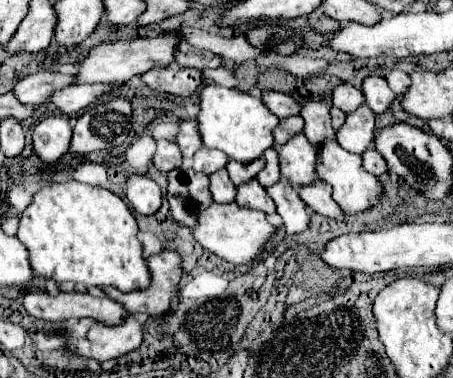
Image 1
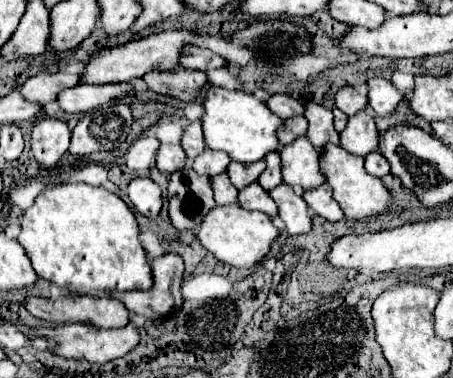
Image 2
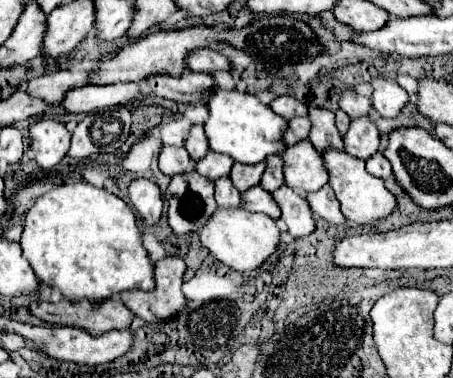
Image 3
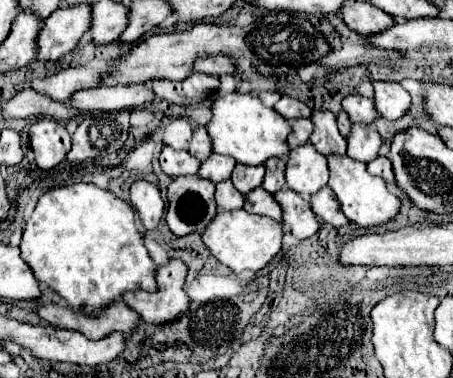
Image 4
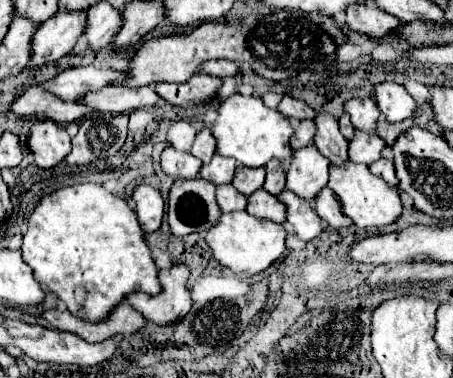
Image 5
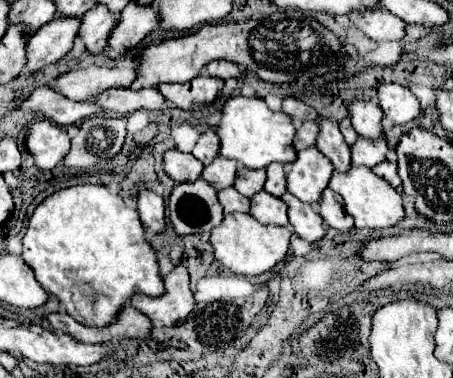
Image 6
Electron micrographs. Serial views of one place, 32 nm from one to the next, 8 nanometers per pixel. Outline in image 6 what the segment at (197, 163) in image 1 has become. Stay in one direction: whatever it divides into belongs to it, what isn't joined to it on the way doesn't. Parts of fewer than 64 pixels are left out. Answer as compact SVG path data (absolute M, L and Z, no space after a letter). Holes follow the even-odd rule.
M218 156L210 166L204 168L204 180L216 190L224 190L230 188L236 180L236 172L238 172L238 164L234 160L228 160L224 156Z

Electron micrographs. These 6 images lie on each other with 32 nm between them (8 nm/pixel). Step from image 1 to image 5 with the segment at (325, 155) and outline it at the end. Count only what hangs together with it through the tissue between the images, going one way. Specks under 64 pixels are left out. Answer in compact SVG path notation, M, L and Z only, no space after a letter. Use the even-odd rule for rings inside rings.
M348 162L344 168L336 168L332 164L328 188L332 188L340 196L344 214L348 214L358 228L382 228L402 216L402 202L398 192L384 180L380 180L380 176L374 176L368 166Z

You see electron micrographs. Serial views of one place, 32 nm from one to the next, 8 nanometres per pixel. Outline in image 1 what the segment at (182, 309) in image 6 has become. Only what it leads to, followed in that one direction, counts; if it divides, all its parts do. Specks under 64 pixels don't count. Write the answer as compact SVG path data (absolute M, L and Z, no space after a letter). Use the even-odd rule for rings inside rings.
M164 250L156 256L150 256L148 268L152 274L152 284L146 290L124 294L116 288L104 288L110 298L120 300L120 304L128 308L128 314L144 312L148 316L162 316L178 302L178 284L184 274L180 254L174 250Z

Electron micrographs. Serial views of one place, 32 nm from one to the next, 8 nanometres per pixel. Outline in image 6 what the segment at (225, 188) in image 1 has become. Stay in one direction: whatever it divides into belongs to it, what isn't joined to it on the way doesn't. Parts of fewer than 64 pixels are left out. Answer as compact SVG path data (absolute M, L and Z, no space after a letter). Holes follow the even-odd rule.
M226 188L224 192L218 192L218 200L224 206L224 214L234 214L234 212L250 214L250 200L240 196L234 188Z

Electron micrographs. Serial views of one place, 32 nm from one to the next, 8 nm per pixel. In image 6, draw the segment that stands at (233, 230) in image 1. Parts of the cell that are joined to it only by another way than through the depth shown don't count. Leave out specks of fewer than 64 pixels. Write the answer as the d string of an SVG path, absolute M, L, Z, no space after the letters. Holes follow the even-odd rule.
M224 216L220 228L212 230L210 244L214 246L214 256L222 262L230 272L242 276L258 276L272 270L278 262L286 260L288 246L290 246L292 230L286 226L260 226L254 216Z

